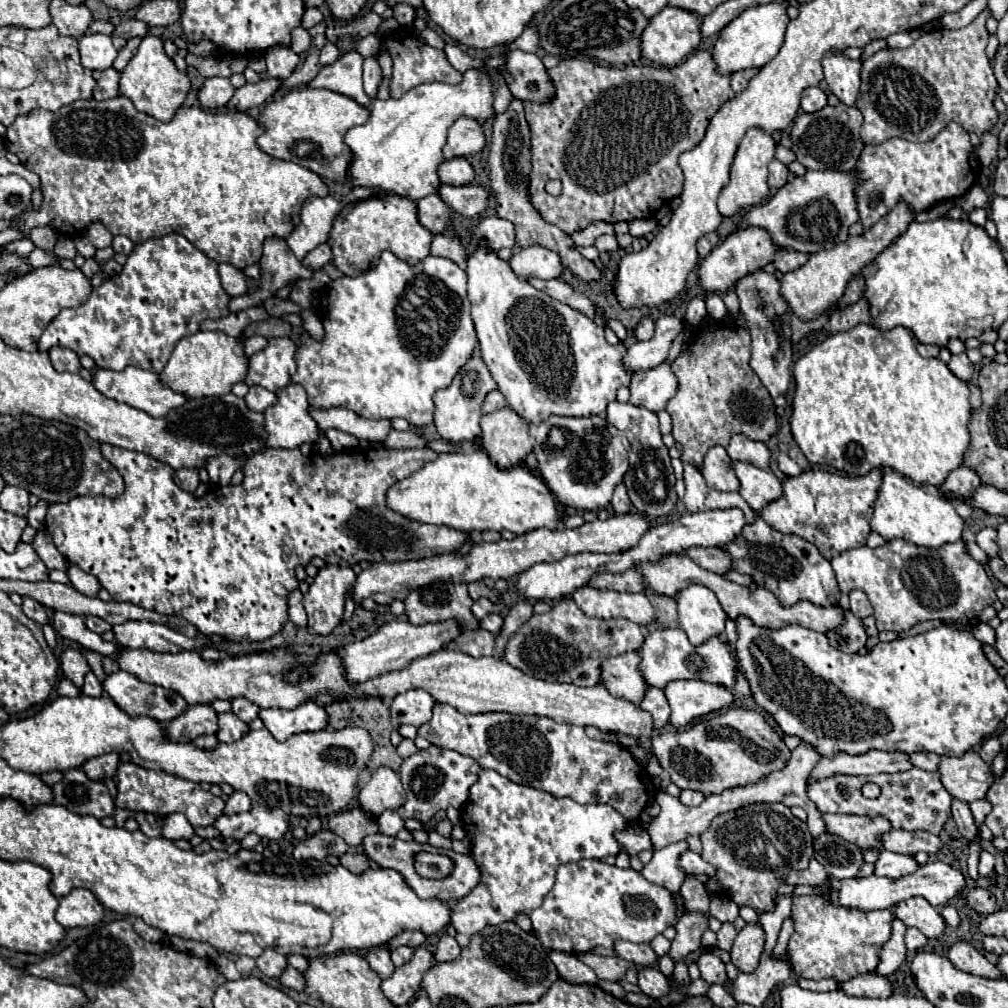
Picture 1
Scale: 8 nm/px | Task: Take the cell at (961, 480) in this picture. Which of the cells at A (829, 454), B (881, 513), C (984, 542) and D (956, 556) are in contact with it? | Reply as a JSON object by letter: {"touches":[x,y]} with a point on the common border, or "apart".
{"A":{"touches":[947,475]},"B":{"touches":[940,494]},"C":"apart","D":"apart"}

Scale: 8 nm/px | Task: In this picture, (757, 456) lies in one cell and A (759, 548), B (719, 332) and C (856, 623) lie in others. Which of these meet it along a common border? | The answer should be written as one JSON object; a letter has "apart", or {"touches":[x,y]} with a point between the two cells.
{"A":"apart","B":{"touches":[745,435]},"C":"apart"}

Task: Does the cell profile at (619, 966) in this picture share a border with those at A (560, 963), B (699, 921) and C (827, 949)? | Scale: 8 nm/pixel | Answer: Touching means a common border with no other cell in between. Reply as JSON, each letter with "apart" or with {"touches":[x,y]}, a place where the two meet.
{"A":{"touches":[588,967]},"B":"apart","C":"apart"}

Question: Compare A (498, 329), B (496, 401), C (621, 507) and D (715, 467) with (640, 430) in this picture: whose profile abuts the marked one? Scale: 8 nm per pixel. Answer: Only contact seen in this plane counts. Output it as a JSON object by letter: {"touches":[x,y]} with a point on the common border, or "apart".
{"A":{"touches":[607,405]},"B":"apart","C":{"touches":[628,494]},"D":"apart"}

